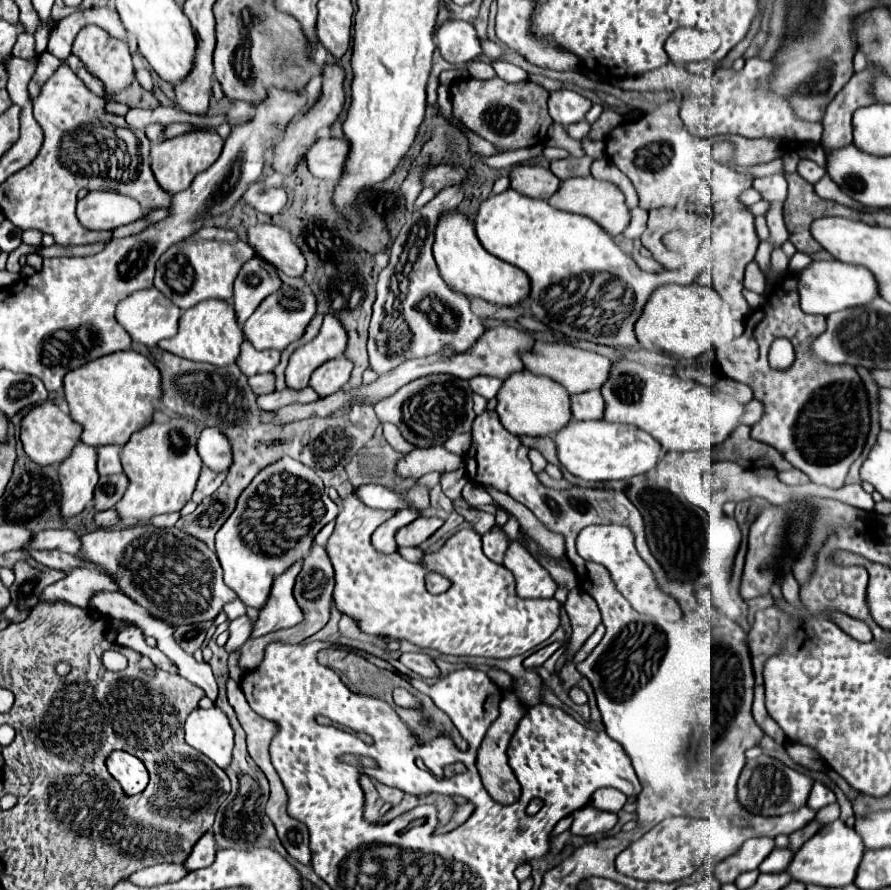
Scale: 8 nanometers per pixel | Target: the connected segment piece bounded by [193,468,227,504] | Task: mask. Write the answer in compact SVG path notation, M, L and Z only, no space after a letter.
M203 468L201 476L197 480L197 488L193 492L193 502L201 504L203 498L211 496L221 486L221 482L225 480L225 476L227 476L227 470L225 472L211 472L209 468Z

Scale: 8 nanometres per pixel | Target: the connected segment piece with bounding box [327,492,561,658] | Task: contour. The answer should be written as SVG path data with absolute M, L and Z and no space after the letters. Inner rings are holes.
M355 492L343 498L339 516L335 518L335 530L327 540L327 556L335 568L335 608L353 618L361 632L371 636L387 636L395 640L407 640L419 648L433 648L443 654L453 656L481 656L506 658L523 654L547 640L559 626L561 604L551 600L523 600L513 592L513 574L501 566L493 564L481 550L479 534L471 528L463 528L449 538L449 542L425 558L427 566L407 562L399 552L381 554L371 544L371 534L383 524L383 514L393 514L387 510L375 510L365 506ZM433 570L451 580L451 588L439 596L433 596L425 588L425 574Z

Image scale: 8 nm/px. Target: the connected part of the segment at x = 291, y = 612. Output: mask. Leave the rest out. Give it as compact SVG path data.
M301 560L295 562L281 576L277 576L277 580L273 582L269 600L265 602L265 606L261 610L247 608L247 614L251 620L257 620L257 614L259 614L259 620L255 622L251 638L281 630L281 628L297 626L303 620L303 612L293 598L293 584L295 584L295 578L299 572L301 572Z

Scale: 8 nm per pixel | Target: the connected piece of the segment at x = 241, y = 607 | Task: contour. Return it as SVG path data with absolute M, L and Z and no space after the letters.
M237 598L237 600L229 602L229 604L225 604L225 608L223 608L223 610L227 612L229 620L235 620L235 618L239 618L239 616L243 616L243 614L245 614L245 604Z

